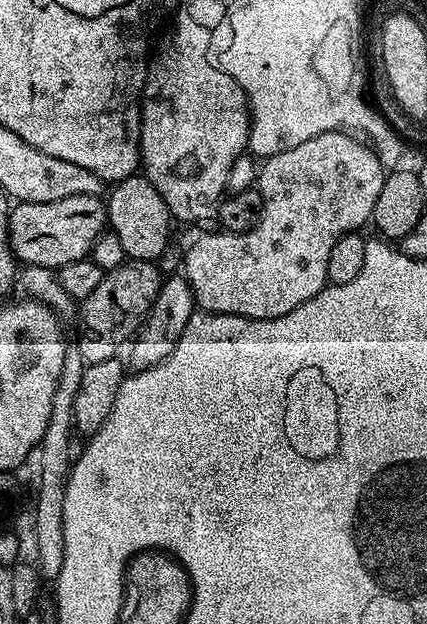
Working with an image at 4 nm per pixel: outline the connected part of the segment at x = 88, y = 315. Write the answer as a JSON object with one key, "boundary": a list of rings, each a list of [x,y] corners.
{"boundary":[[[129,259],[103,275],[99,287],[80,308],[87,329],[76,350],[83,363],[90,365],[115,358],[118,350],[131,341],[148,316],[160,290],[162,275],[158,268],[152,262]]]}

